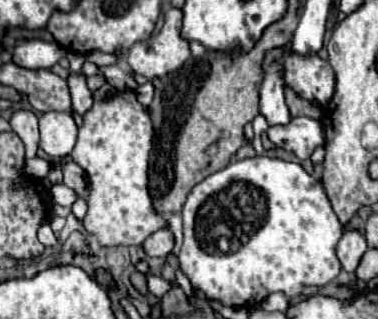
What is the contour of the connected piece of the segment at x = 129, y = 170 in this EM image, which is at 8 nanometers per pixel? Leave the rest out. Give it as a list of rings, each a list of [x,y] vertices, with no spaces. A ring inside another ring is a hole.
[[[133,91],[93,103],[91,111],[83,115],[83,127],[79,127],[79,139],[71,151],[71,159],[89,177],[91,195],[83,225],[101,245],[141,245],[151,233],[165,227],[165,219],[153,211],[147,191],[151,139],[153,127],[149,113]]]

